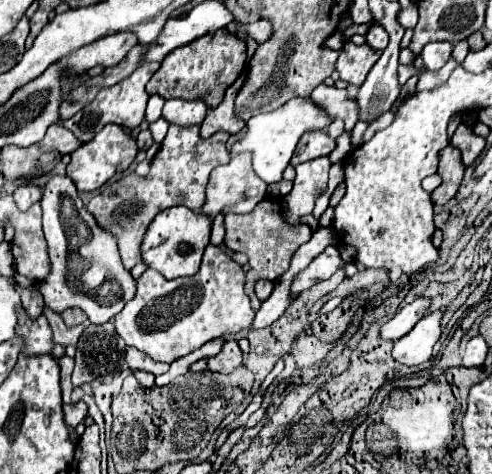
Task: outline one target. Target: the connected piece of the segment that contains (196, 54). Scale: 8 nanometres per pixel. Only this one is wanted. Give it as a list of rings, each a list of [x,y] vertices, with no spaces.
[[[221,28],[187,46],[181,46],[179,50],[173,50],[173,54],[161,62],[161,68],[149,80],[147,92],[161,94],[163,98],[203,98],[207,106],[215,108],[223,100],[225,88],[239,78],[245,60],[245,42],[233,34],[227,34],[227,28]]]

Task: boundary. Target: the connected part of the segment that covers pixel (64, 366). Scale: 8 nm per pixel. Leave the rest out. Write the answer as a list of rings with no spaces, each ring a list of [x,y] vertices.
[[[63,356],[59,358],[59,368],[61,368],[61,388],[63,388],[63,402],[69,404],[71,402],[71,372],[73,372],[73,358],[71,356]]]

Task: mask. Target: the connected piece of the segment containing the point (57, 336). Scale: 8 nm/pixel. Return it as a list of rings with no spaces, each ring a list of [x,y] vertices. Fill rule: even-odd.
[[[43,309],[43,314],[45,318],[47,318],[47,322],[49,322],[49,326],[51,326],[51,330],[53,330],[53,340],[57,342],[57,344],[63,344],[63,346],[71,346],[71,344],[77,344],[77,340],[79,340],[79,336],[81,336],[81,332],[83,332],[83,326],[73,326],[73,328],[67,328],[65,324],[63,324],[63,320],[61,320],[61,316],[59,313],[53,312],[53,310]]]

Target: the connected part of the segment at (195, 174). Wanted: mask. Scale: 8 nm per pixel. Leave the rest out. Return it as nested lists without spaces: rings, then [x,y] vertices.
[[[169,126],[161,148],[151,162],[151,172],[145,178],[137,174],[127,174],[107,186],[87,204],[97,224],[103,230],[115,234],[125,270],[131,270],[137,264],[137,252],[143,234],[159,212],[171,206],[187,206],[189,210],[199,210],[203,206],[205,186],[211,170],[219,164],[229,162],[229,152],[225,148],[227,138],[227,132],[217,132],[211,138],[203,138],[201,126]]]

